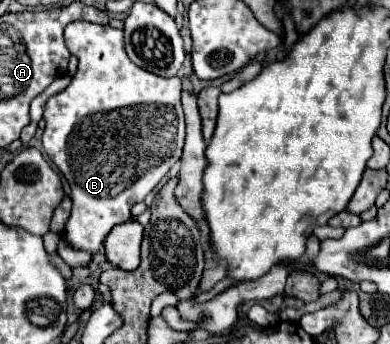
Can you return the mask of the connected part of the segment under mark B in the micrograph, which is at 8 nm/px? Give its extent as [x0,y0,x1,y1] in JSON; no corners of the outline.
[43,20,185,254]

